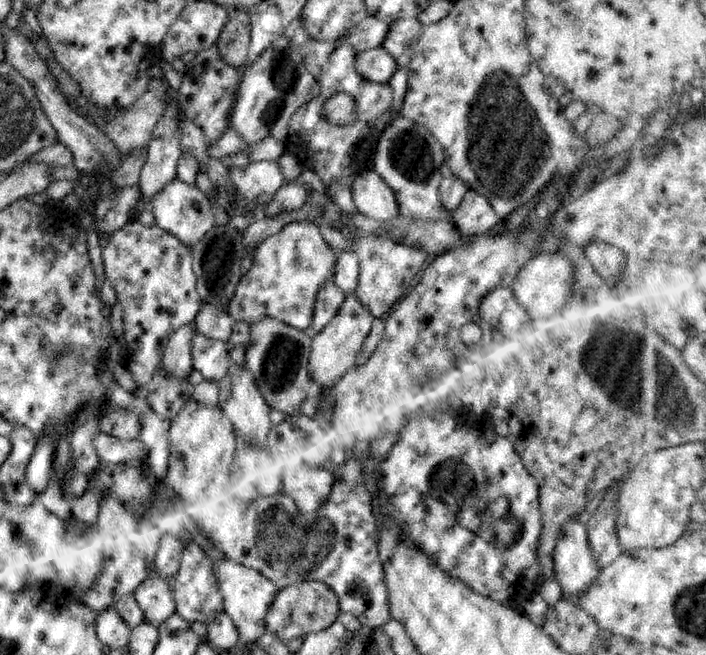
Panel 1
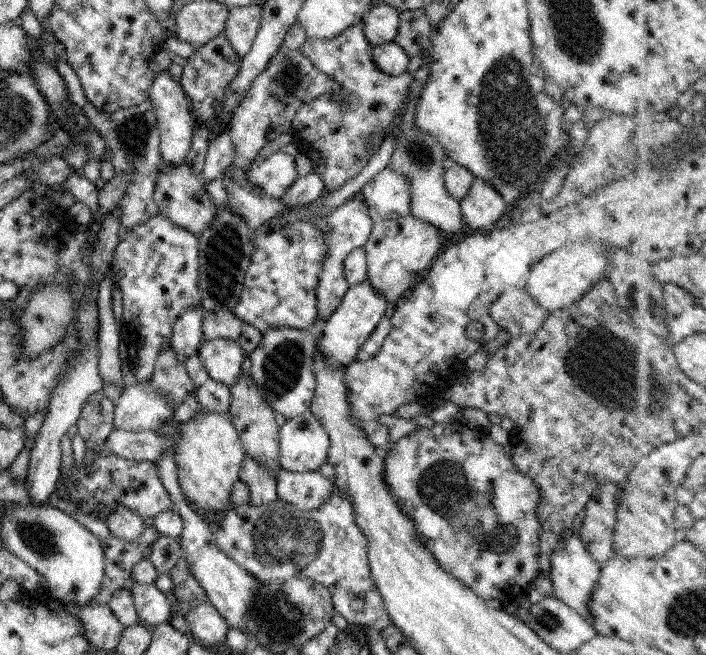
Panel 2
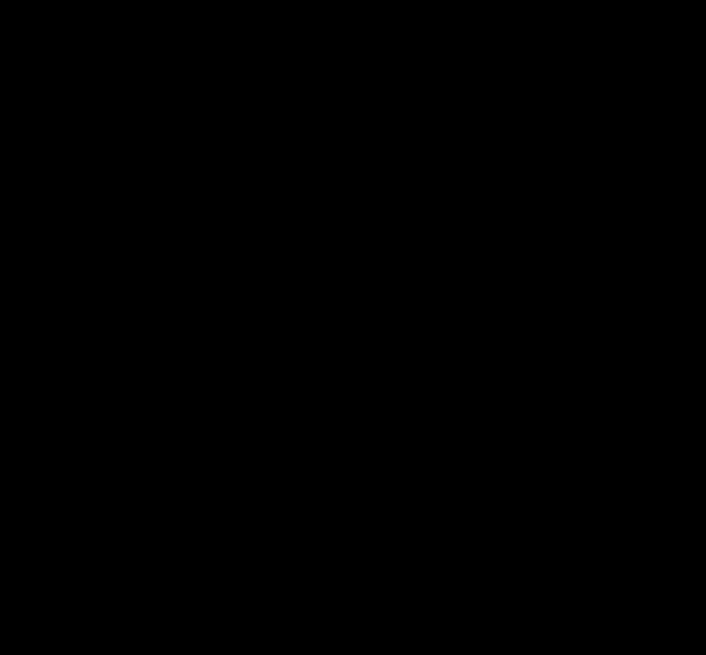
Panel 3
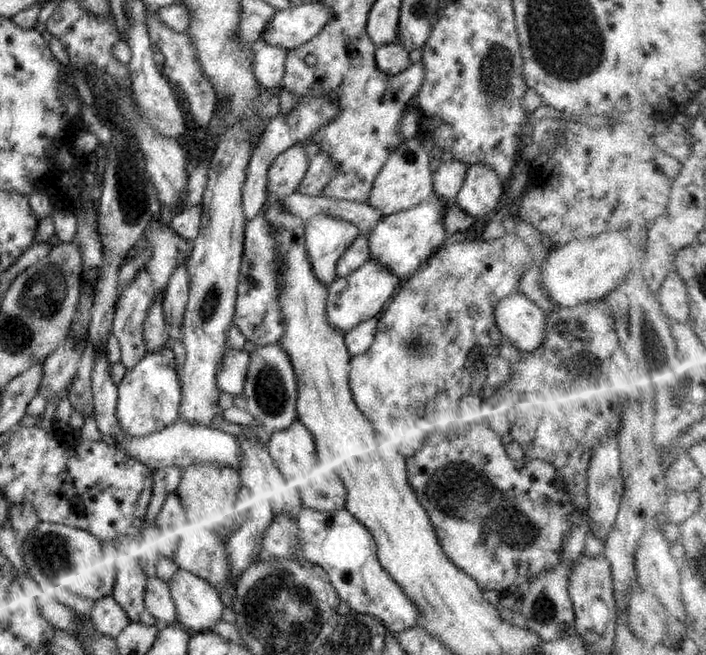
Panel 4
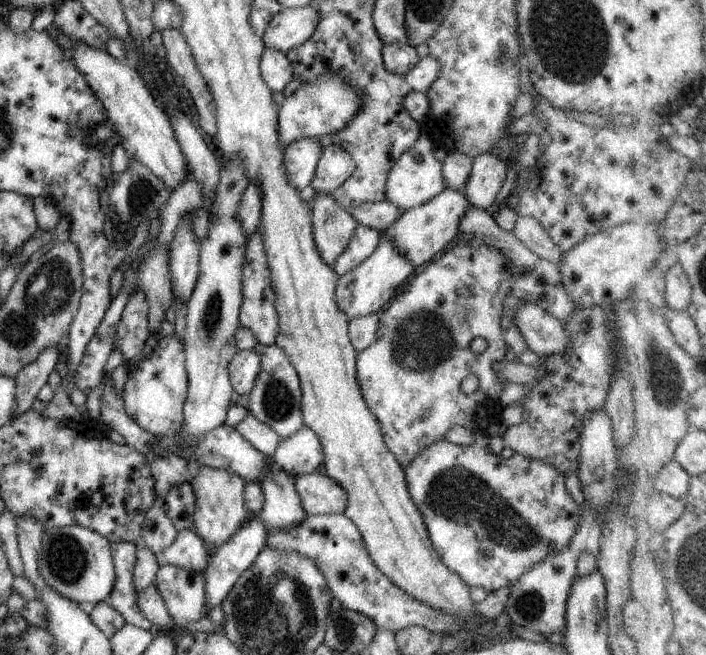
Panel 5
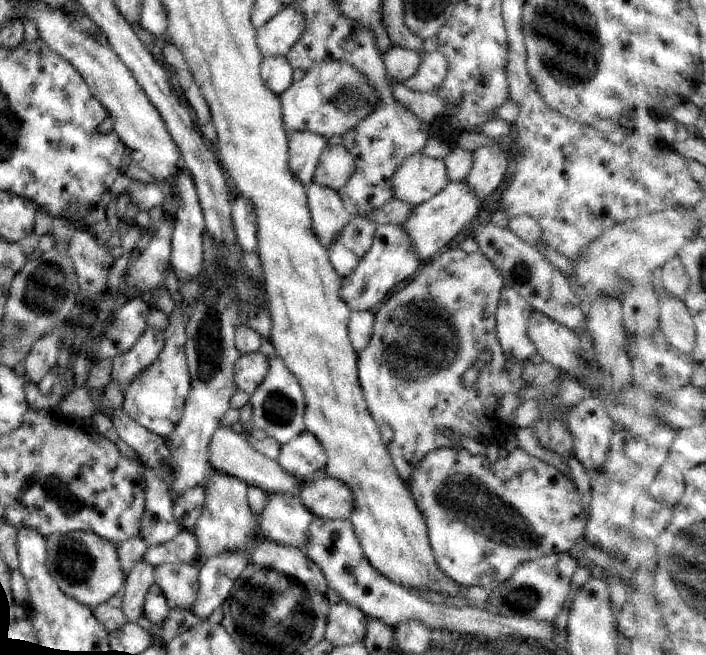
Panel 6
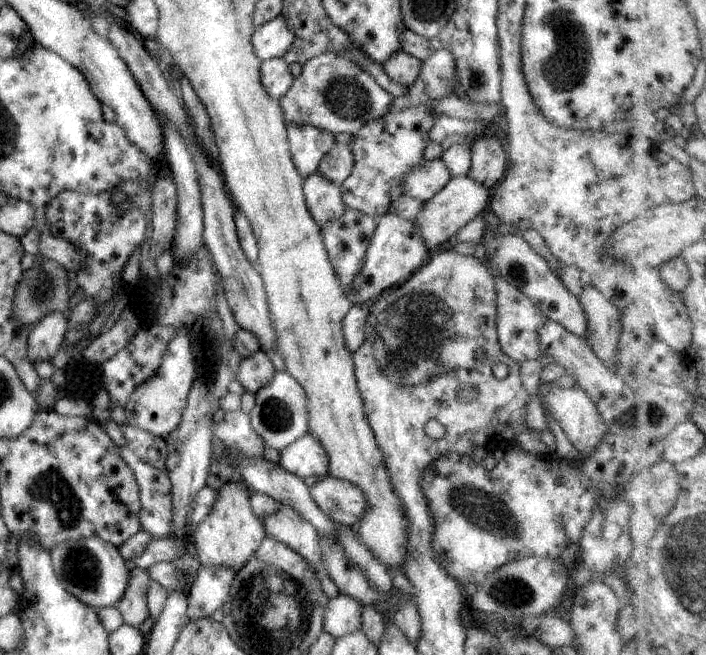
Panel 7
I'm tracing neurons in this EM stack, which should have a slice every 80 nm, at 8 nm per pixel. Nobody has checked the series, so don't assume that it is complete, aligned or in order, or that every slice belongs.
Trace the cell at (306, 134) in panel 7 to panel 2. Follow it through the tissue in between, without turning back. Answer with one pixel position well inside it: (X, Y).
(272, 178)

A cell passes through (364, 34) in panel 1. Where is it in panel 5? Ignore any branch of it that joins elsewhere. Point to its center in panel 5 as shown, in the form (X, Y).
(388, 18)

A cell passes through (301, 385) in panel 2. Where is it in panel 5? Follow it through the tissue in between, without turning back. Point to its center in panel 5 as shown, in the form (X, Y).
(275, 400)

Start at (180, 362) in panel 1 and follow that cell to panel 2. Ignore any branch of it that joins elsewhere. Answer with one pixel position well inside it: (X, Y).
(186, 335)

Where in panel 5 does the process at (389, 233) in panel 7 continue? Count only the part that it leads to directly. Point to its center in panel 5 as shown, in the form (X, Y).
(365, 290)

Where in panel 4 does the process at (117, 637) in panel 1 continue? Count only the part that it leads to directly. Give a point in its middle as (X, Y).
(108, 618)

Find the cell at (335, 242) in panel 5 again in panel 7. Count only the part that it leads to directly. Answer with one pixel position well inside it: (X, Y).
(323, 198)

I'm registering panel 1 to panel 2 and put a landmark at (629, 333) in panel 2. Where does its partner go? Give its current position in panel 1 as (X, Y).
(636, 329)

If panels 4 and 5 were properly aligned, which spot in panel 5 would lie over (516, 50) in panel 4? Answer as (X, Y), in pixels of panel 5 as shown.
(522, 48)

